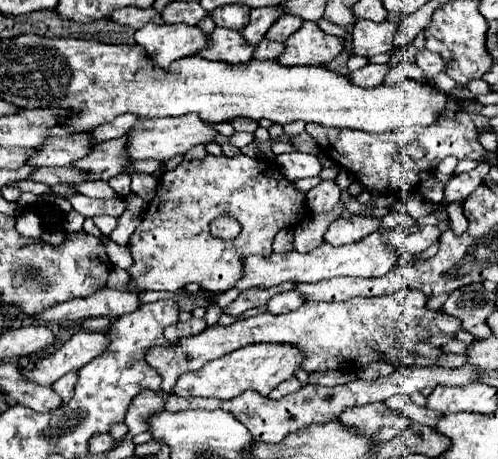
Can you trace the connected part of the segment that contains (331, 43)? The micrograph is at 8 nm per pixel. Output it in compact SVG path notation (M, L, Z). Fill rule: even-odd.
M303 22L301 30L291 34L291 38L287 38L285 44L287 50L283 50L283 54L279 56L279 64L325 66L339 56L339 52L345 46L345 40L325 34L317 22Z

